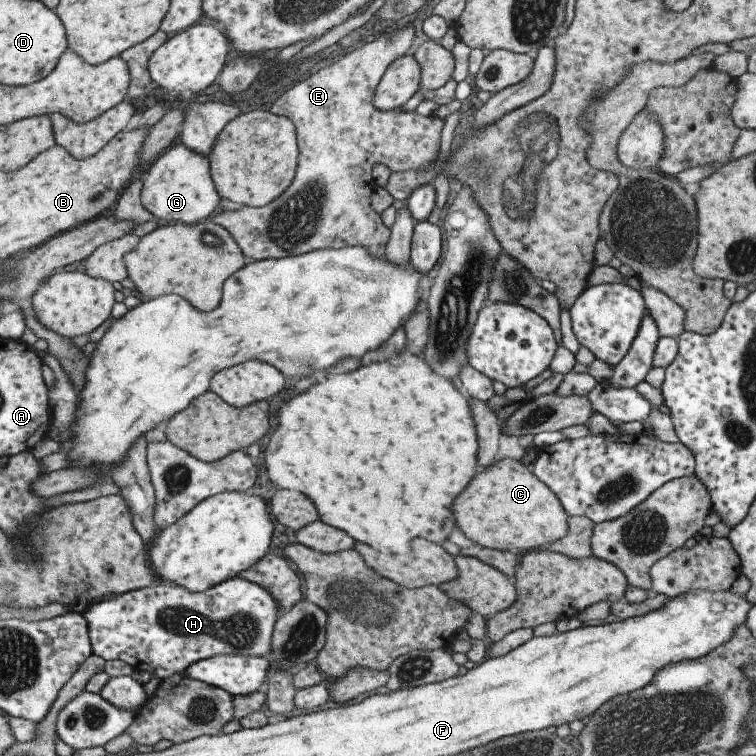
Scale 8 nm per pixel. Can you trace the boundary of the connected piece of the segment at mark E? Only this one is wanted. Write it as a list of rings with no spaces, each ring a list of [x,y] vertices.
[[[411,22],[406,28],[389,34],[383,33],[376,39],[355,50],[349,49],[344,56],[340,55],[337,62],[323,66],[297,82],[271,104],[271,114],[288,118],[295,127],[298,161],[292,181],[277,198],[265,206],[221,209],[211,215],[211,223],[222,226],[231,235],[243,256],[262,261],[297,256],[311,250],[361,247],[375,259],[384,258],[390,229],[381,223],[379,215],[369,205],[369,195],[374,188],[371,168],[375,164],[383,164],[391,173],[396,173],[429,167],[428,164],[437,159],[443,119],[434,114],[424,117],[414,110],[405,112],[399,108],[382,111],[373,106],[374,90],[384,68],[393,59],[405,54],[413,40]]]

